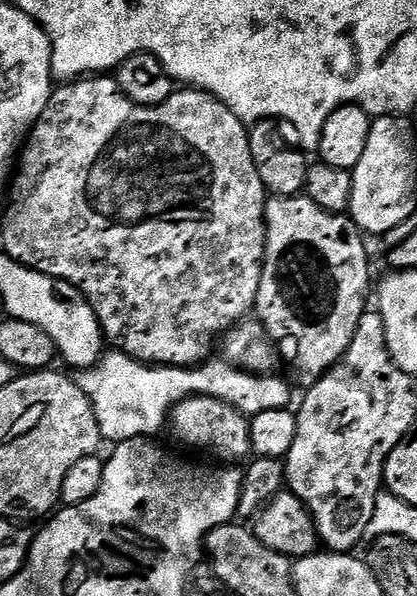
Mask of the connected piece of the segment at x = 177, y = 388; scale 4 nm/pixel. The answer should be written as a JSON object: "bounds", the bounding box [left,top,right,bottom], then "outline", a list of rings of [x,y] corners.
{"bounds":[77,350,292,442],"outline":[[[111,350],[92,368],[82,369],[77,383],[89,398],[103,440],[107,442],[154,437],[154,432],[162,428],[164,431],[171,409],[190,396],[212,396],[224,400],[248,417],[265,410],[281,410],[292,403],[290,386],[275,376],[245,372],[226,362],[211,363],[193,368],[164,368],[143,364],[123,352]]]}

